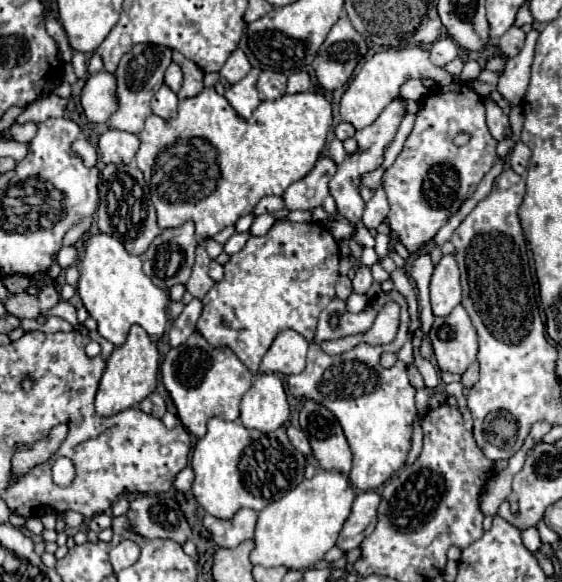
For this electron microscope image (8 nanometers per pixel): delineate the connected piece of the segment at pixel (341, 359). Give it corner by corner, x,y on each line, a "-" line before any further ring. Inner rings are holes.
391,292
391,294
379,294
377,296
377,300
375,302
371,302
363,312
359,312
359,314
351,314
347,308
345,308
345,300
339,300
339,298
335,298
325,310
323,310
323,316
319,316
319,326
317,326
317,334
315,334
315,338
313,338
313,342
311,342
311,346
309,346
309,356
307,356
307,368
301,372
301,374
293,374
293,376
287,376
287,390
289,390
289,394
293,396
293,398
307,398
307,400
313,400
313,402
317,402
317,404
323,404
331,414
335,414
335,418
339,420
339,424
343,426
343,432
345,432
345,438
347,438
347,442
349,442
349,446
351,446
351,452
353,452
353,468
351,468
351,474
349,474
349,478
351,478
351,484
355,486
355,488
359,488
359,490
375,490
375,488
379,488
385,480
389,480
391,478
391,474
393,472
397,472
403,464
405,464
405,460
407,460
407,454
409,454
409,450
411,450
411,432
413,432
413,428
411,428
411,424
413,424
413,418
415,418
415,414
417,414
417,408
415,408
415,388
409,384
409,380
407,380
407,366
401,362
401,360
397,360
397,364
393,366
393,368
389,368
389,370
385,370
385,368
381,368
379,366
379,356
387,350
387,352
399,352
401,350
401,346
405,344
405,340
407,340
407,328
409,328
409,314
407,314
407,302
405,302
405,298
399,294
399,292
-
389,300
393,300
393,302
397,302
401,308
403,308
403,314
401,314
401,324
399,324
399,332
397,332
397,338
393,340
393,342
389,342
389,344
383,344
383,346
371,346
371,344
359,344
357,348
351,348
349,352
345,352
343,356
327,356
321,348
319,348
319,342
321,340
329,340
329,338
339,338
339,336
347,336
347,334
363,334
363,332
367,332
367,328
371,328
371,324
373,324
373,320
375,320
375,314
381,310
381,306
385,304
385,302
389,302
-
375,302
377,302
377,312
375,312
-
333,314
339,314
339,318
337,318
337,326
335,328
331,328
331,324
329,324
329,316
333,316

